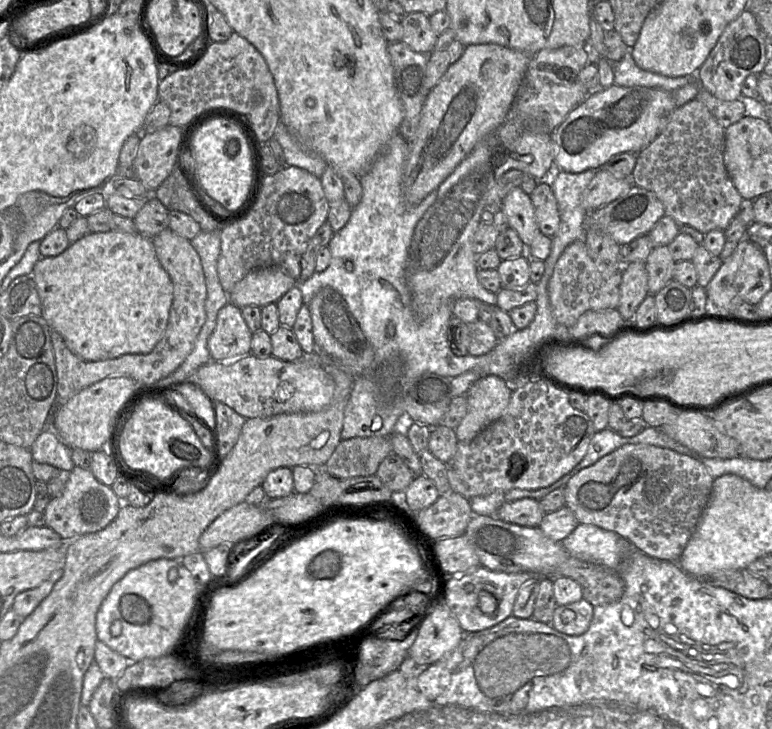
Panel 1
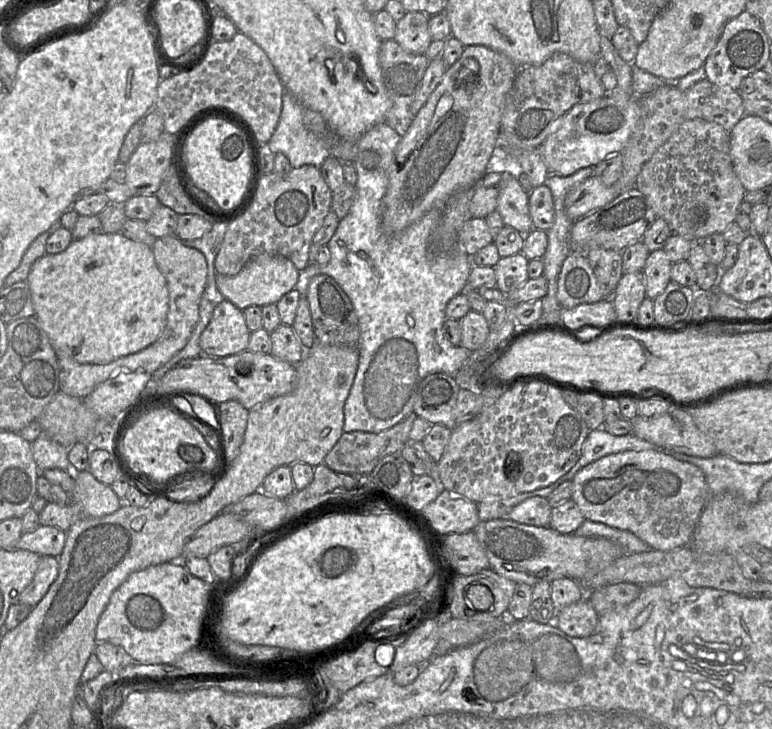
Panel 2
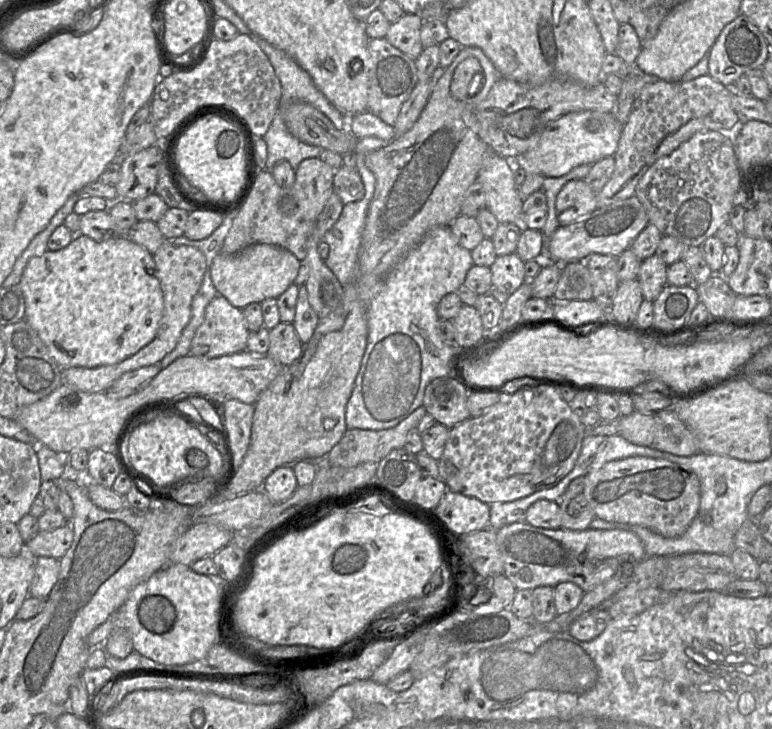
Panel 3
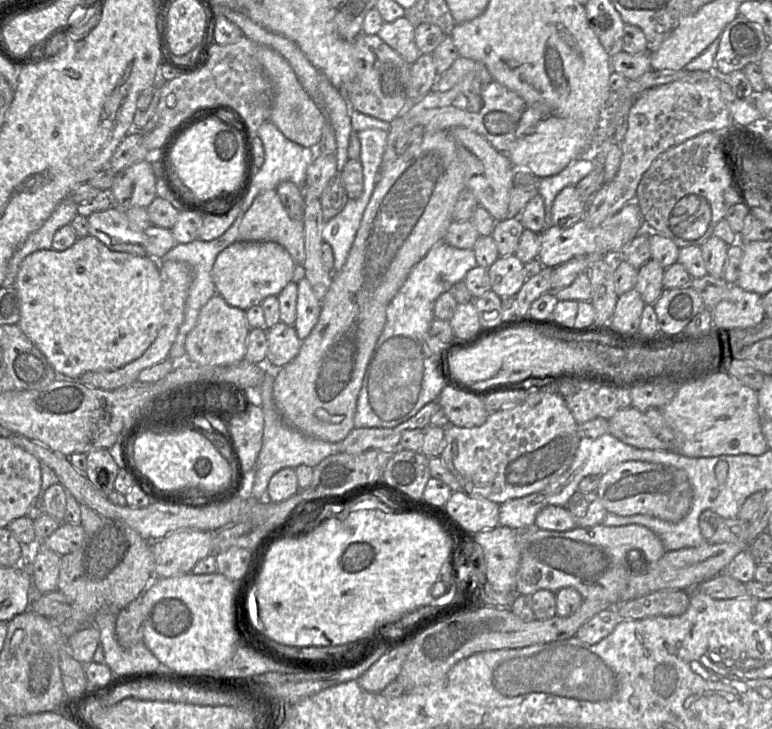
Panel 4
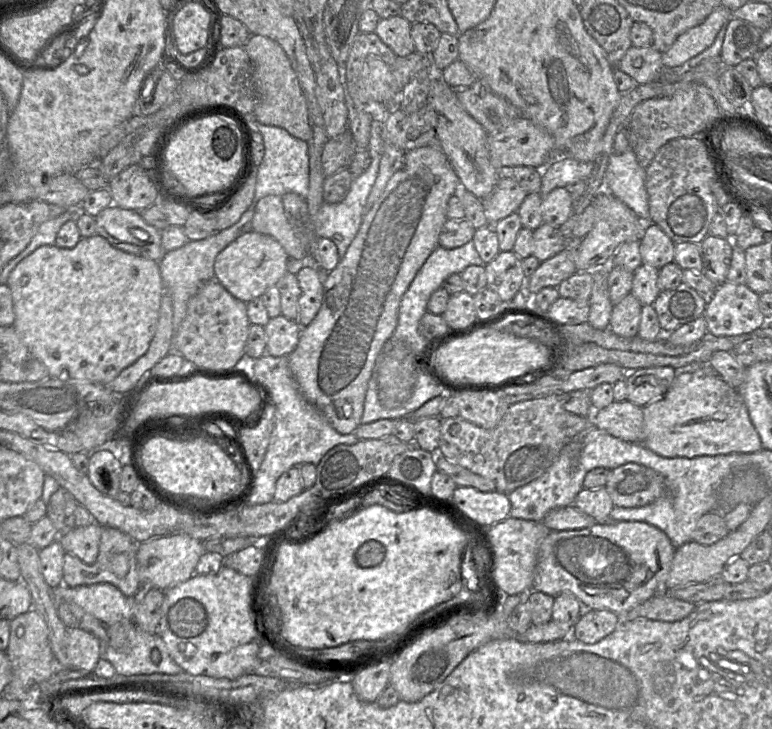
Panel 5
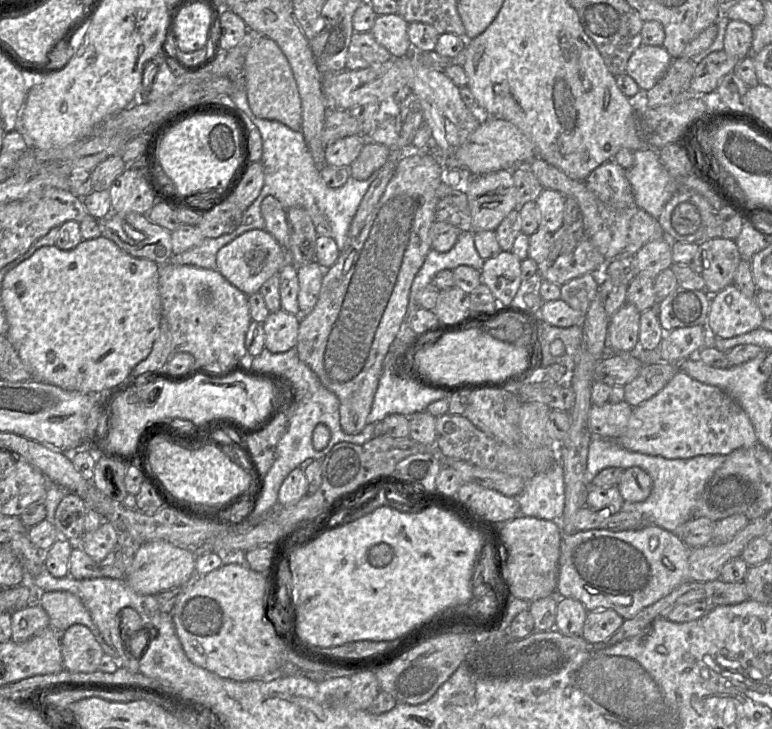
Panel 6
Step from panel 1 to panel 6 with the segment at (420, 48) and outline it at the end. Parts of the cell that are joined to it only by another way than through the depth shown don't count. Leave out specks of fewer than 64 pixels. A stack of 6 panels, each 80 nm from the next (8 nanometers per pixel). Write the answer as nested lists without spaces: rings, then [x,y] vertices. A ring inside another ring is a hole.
[[[398,13],[376,17],[371,33],[393,58],[402,58],[412,51],[408,37],[408,25]]]

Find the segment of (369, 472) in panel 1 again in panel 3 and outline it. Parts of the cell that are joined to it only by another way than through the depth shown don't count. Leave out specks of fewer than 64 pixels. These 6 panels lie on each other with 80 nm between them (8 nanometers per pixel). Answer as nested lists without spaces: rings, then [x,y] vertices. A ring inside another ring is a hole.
[[[420,406],[393,428],[347,430],[327,454],[327,464],[351,468],[367,462],[379,463],[391,451],[404,448],[408,432],[416,429],[426,414],[426,409]]]

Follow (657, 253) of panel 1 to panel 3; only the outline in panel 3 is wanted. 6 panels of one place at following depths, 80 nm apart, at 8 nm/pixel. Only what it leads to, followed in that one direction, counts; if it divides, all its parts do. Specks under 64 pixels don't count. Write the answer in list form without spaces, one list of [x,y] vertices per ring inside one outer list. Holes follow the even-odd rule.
[[[657,254],[642,261],[637,279],[645,300],[653,302],[667,285],[667,268]]]

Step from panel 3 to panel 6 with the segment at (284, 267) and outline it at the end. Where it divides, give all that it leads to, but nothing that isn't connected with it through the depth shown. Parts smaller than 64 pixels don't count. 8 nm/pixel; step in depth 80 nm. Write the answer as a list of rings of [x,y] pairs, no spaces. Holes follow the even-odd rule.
[[[250,230],[218,251],[216,268],[227,281],[249,296],[259,292],[270,277],[279,273],[285,261],[285,249],[270,233],[265,230]]]

